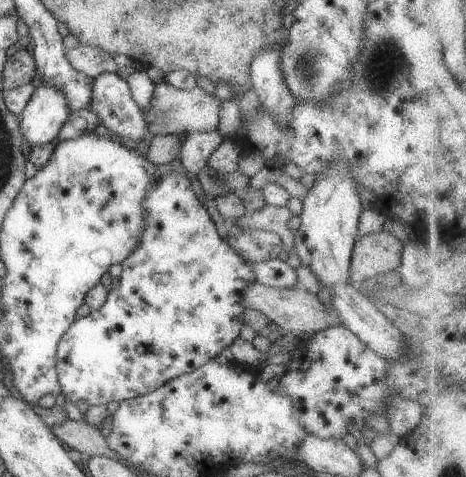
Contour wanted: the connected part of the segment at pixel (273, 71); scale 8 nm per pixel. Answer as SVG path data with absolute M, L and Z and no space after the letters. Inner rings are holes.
M281 43L261 49L251 62L250 78L260 104L272 112L281 127L285 127L298 101L286 84L281 70L282 46L284 44Z

